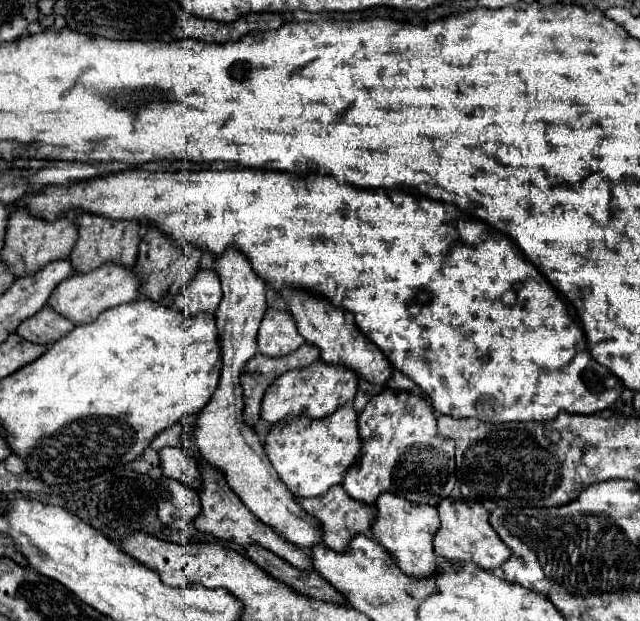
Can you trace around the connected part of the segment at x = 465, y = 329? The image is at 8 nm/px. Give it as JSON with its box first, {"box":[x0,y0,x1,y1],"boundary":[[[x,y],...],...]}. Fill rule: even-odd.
{"box":[16,170,624,422],"boundary":[[[126,170],[118,174],[110,174],[104,178],[92,178],[86,182],[70,184],[70,186],[48,186],[44,192],[22,196],[16,204],[26,204],[30,214],[40,218],[54,220],[58,214],[66,214],[70,208],[88,210],[92,214],[102,214],[106,218],[130,218],[140,220],[148,218],[154,226],[164,230],[166,234],[174,236],[188,248],[210,250],[212,254],[220,254],[228,246],[238,246],[242,254],[250,260],[252,268],[264,278],[274,290],[284,286],[300,286],[312,292],[320,292],[326,296],[334,306],[350,310],[356,318],[358,328],[384,352],[384,356],[392,362],[396,370],[406,374],[414,380],[432,400],[432,406],[440,414],[448,414],[452,418],[478,418],[482,422],[548,422],[554,420],[560,410],[568,414],[596,414],[606,410],[610,404],[618,400],[624,386],[620,378],[616,378],[606,366],[600,366],[588,352],[584,332],[580,326],[568,316],[568,308],[564,300],[558,296],[554,286],[542,276],[542,272],[526,260],[522,250],[512,242],[510,236],[492,230],[482,220],[466,214],[466,228],[464,228],[464,212],[458,206],[436,202],[430,198],[416,200],[416,196],[394,190],[394,188],[356,188],[352,184],[338,184],[332,176],[322,174],[294,174],[294,172],[278,172],[278,170],[176,170],[146,172],[146,170]],[[506,292],[516,294],[516,304],[506,306],[502,296]]]}

